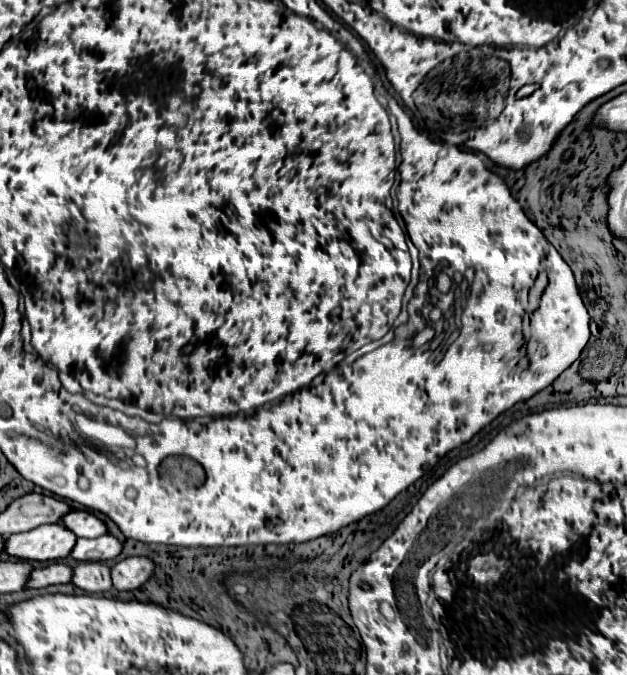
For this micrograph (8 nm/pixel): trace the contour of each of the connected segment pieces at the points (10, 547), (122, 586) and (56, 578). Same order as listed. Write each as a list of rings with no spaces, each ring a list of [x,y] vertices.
[[[44,524],[30,532],[12,534],[6,540],[4,552],[8,556],[36,562],[64,558],[76,544],[76,536],[62,524]]]
[[[126,558],[112,568],[112,584],[116,590],[136,590],[154,572],[154,564],[148,558]]]
[[[48,564],[44,568],[34,568],[24,588],[46,588],[52,584],[66,584],[72,578],[72,570],[66,564]]]

